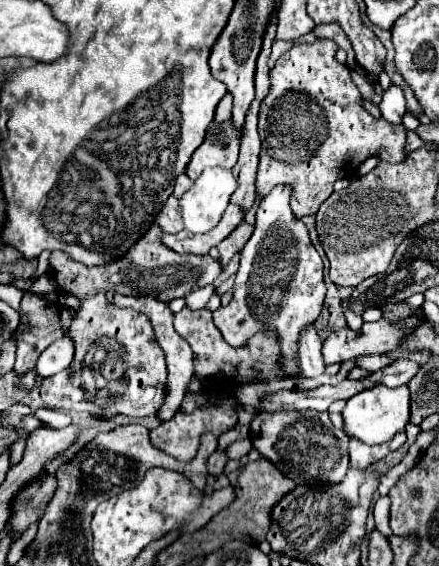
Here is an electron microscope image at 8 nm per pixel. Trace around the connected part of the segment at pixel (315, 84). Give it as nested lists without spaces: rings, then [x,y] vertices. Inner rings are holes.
[[[318,39],[316,43],[302,43],[286,51],[270,71],[270,93],[266,99],[260,103],[260,115],[258,115],[258,133],[262,139],[262,149],[260,149],[260,165],[258,165],[258,177],[256,177],[256,191],[260,197],[270,193],[270,189],[278,183],[286,183],[292,187],[292,211],[298,219],[306,215],[314,215],[322,201],[330,197],[332,185],[336,179],[354,175],[358,165],[376,155],[378,149],[384,149],[380,159],[386,159],[390,163],[398,163],[406,159],[404,147],[406,147],[406,129],[404,125],[392,125],[384,119],[374,119],[362,105],[360,105],[360,91],[350,79],[350,71],[346,65],[336,61],[336,51],[338,45],[330,39]],[[280,111],[288,111],[292,115],[302,115],[298,121],[298,127],[290,125],[280,125],[276,123],[276,115]]]

